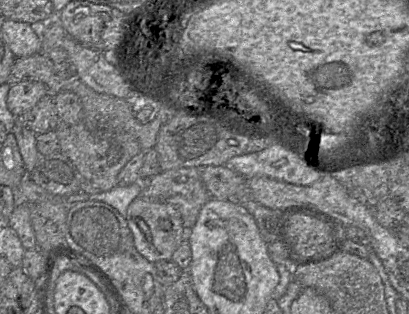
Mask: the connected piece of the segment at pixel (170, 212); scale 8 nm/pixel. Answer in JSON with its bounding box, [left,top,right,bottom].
[125,196,187,263]

